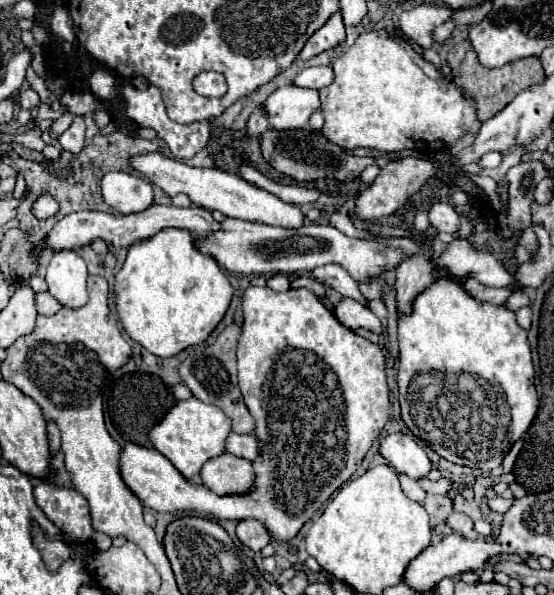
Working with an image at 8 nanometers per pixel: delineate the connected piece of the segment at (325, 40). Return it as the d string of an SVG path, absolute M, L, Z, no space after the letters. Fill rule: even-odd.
M337 11L331 21L327 21L327 25L323 25L323 29L319 29L303 47L303 51L299 53L299 57L303 61L327 51L327 49L333 49L337 47L341 41L345 39L345 25L343 25L343 19L341 19L341 13Z

